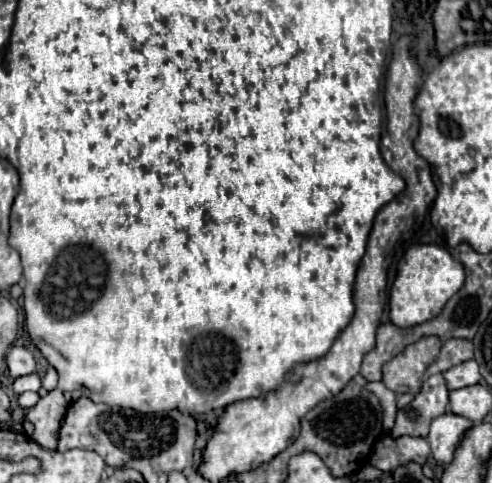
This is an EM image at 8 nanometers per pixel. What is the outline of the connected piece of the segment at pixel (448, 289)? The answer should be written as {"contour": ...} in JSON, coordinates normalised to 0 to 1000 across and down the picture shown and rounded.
{"contour":[[[837,507],[809,540],[809,565],[793,598],[793,665],[817,681],[854,673],[886,656],[907,623],[939,594],[943,557],[939,549],[890,507]]]}

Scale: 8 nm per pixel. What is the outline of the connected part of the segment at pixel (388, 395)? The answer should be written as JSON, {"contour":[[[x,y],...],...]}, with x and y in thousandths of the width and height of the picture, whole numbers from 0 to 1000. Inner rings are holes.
{"contour":[[[748,789],[744,801],[776,830],[780,843],[780,892],[793,892],[801,884],[801,863],[805,863],[805,818],[776,797],[776,789]]]}

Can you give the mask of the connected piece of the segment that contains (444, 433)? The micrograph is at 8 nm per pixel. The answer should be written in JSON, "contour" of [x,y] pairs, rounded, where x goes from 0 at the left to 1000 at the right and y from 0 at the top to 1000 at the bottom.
{"contour":[[[902,855],[894,863],[886,863],[874,876],[874,896],[866,905],[866,913],[874,917],[878,930],[878,946],[890,959],[911,963],[923,946],[923,930],[927,917],[939,909],[939,896],[947,888],[955,888],[963,876],[939,859],[927,855]]]}

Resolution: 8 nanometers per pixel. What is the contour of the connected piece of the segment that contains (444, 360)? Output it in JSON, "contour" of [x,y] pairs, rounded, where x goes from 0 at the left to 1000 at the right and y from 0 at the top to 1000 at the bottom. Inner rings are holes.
{"contour":[[[911,702],[894,723],[890,743],[866,764],[862,781],[882,776],[882,772],[902,772],[915,760],[923,760],[931,752],[943,752],[943,747],[951,747],[959,739],[963,739],[959,706],[951,706],[951,702]]]}

